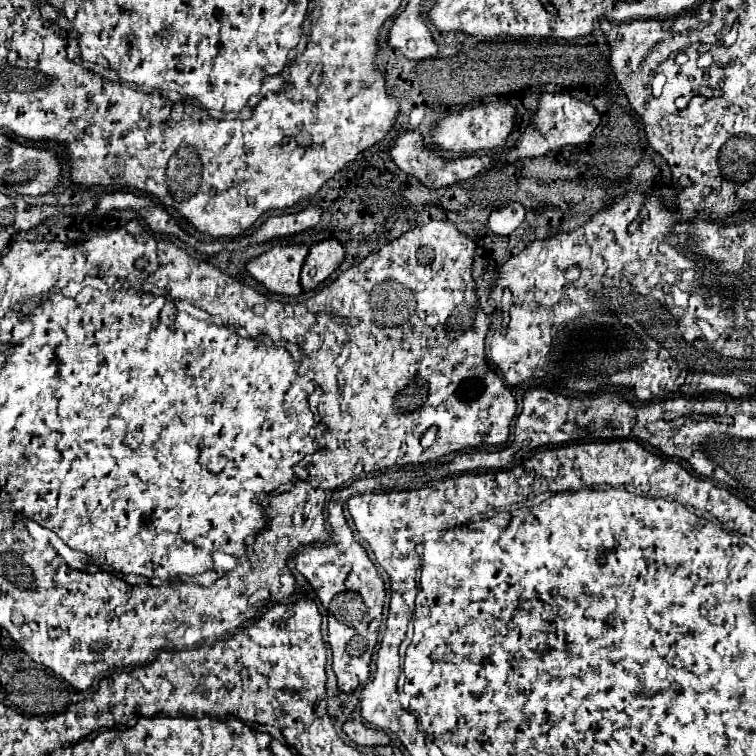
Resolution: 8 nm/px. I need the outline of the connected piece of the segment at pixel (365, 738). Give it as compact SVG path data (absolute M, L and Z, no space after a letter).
M356 720L346 722L344 732L352 742L356 742L360 746L374 748L374 746L388 746L390 744L390 738L388 738L386 732L382 732L378 728L370 728L370 726L366 726L362 722L356 722Z

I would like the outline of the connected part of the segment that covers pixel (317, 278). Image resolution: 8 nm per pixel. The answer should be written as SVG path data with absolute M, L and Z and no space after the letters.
M324 240L318 242L310 248L302 274L300 274L300 284L304 292L312 292L322 284L344 260L344 248L338 240Z

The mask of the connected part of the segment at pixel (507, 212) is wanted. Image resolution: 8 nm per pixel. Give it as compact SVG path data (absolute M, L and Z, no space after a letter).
M514 202L514 204L508 204L500 210L494 210L490 214L490 230L498 236L508 236L510 232L514 232L520 224L524 222L524 206Z

